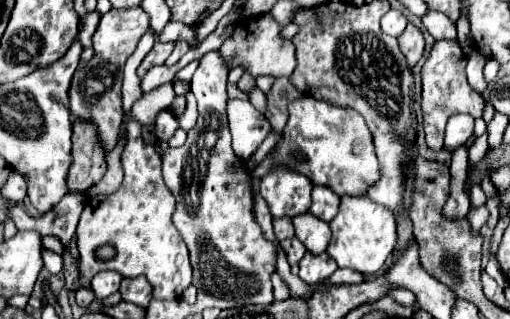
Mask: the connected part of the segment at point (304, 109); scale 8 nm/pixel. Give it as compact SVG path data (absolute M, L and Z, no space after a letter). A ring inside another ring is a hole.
M304 96L296 102L292 102L288 106L290 110L290 118L288 124L282 130L282 140L278 142L278 146L256 166L256 170L252 172L254 178L264 178L268 174L268 170L274 168L288 168L294 170L298 174L304 174L312 180L312 184L316 186L326 186L332 192L336 192L338 196L344 194L364 194L364 190L368 190L368 186L372 186L374 182L378 182L380 178L380 166L378 166L378 158L372 146L372 136L368 134L368 128L364 126L364 120L358 114L352 114L352 110L344 110L338 106L332 106L328 102L320 102L312 96Z

